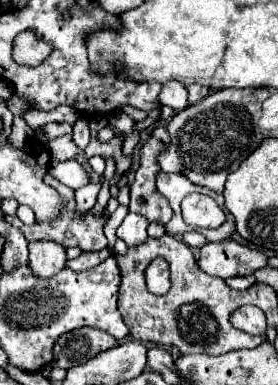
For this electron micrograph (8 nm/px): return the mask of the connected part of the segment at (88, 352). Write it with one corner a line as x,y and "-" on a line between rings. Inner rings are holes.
79,328
73,332
63,334
55,346
53,346
53,364
59,368
71,368
75,364
83,364
97,356
99,352
105,352
109,348
119,346
119,342
105,330
99,328

